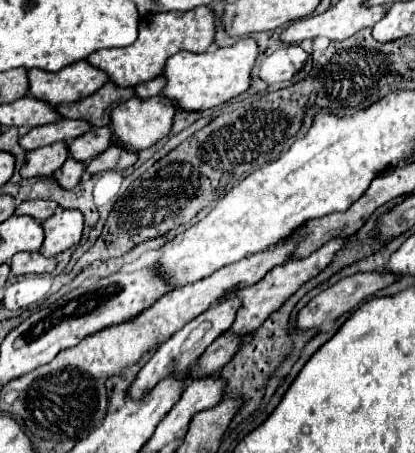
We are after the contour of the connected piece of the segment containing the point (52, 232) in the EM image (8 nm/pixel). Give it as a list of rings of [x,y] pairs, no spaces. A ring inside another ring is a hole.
[[[58,209],[48,221],[44,221],[44,243],[40,255],[56,257],[72,245],[80,243],[82,237],[82,215],[78,211]]]

